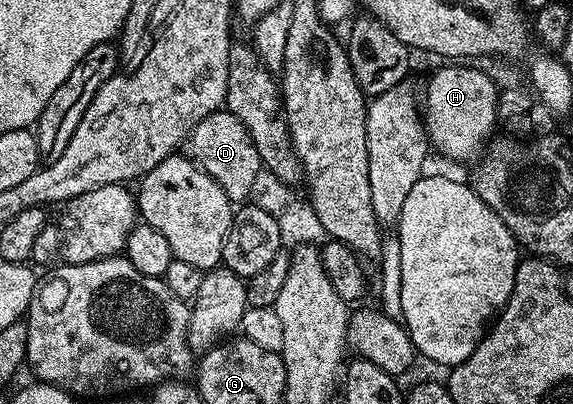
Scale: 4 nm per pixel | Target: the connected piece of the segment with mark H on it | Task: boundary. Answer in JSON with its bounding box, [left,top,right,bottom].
[421,63,500,162]

